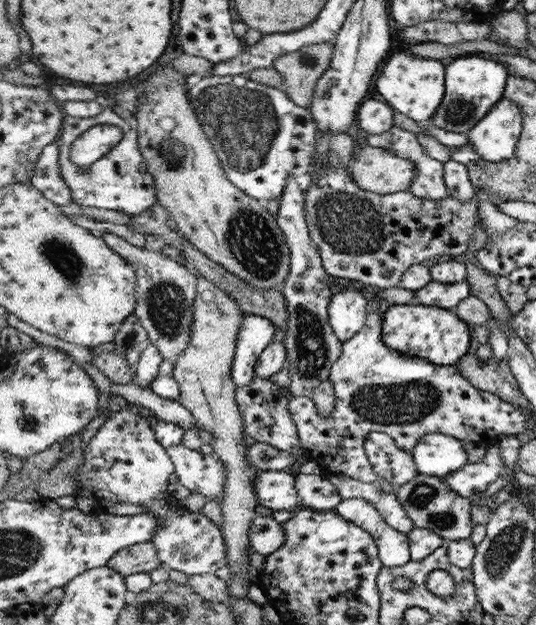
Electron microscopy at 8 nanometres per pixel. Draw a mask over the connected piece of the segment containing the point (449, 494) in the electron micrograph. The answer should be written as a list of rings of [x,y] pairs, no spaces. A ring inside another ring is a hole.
[[[419,472],[416,477],[398,489],[396,496],[407,511],[408,517],[414,521],[416,528],[430,530],[445,542],[464,541],[471,536],[475,526],[470,515],[472,504],[468,498],[463,498],[454,489],[450,489],[440,477]]]

